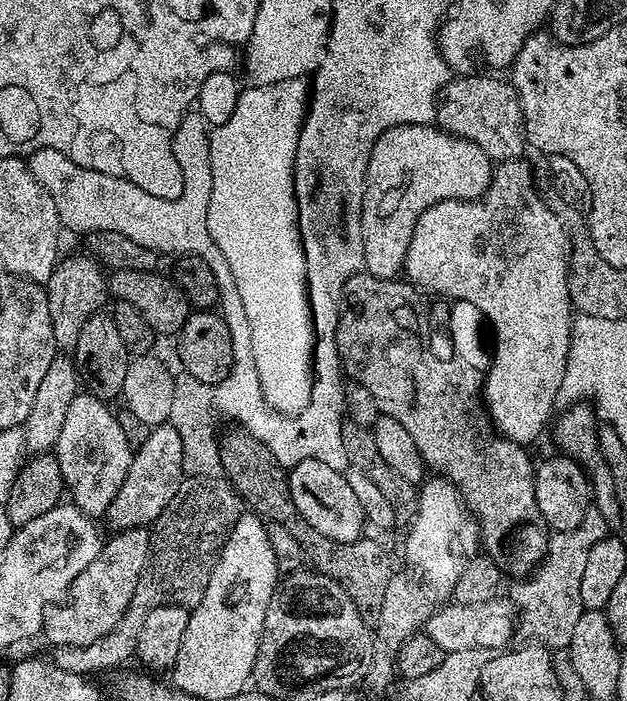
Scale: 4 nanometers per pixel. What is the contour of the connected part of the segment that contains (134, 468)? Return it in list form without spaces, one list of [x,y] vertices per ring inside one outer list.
[[[168,422],[160,427],[153,427],[146,442],[133,451],[125,481],[122,482],[117,496],[109,504],[106,520],[112,527],[111,531],[118,533],[124,532],[128,528],[148,528],[151,526],[158,518],[158,514],[162,514],[162,510],[167,508],[170,498],[174,498],[174,494],[178,494],[180,485],[184,483],[185,479],[184,451],[182,450],[182,438],[178,438],[178,430]]]

